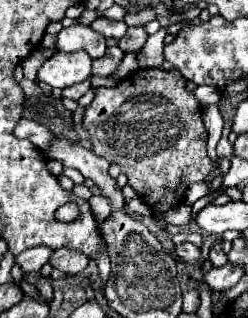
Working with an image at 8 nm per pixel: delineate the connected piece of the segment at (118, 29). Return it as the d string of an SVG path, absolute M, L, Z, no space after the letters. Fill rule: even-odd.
M96 18L92 24L90 24L92 30L104 34L106 38L122 38L126 34L126 22L112 22L108 18Z

